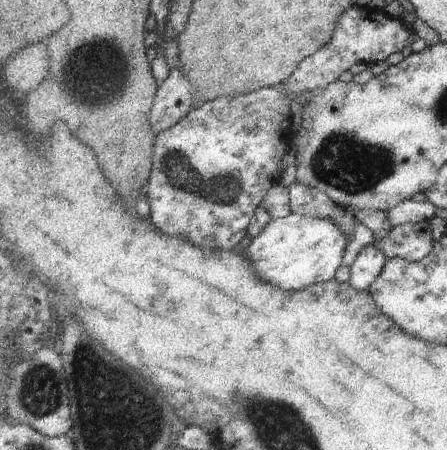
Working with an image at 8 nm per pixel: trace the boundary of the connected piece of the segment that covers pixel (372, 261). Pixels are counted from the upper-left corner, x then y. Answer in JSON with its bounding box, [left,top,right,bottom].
[349,242,388,291]

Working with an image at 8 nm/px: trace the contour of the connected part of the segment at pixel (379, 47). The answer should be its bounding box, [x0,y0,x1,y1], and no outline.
[284,4,419,96]

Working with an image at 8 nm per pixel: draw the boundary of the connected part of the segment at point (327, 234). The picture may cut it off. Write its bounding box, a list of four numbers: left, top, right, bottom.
[240,213,347,291]

